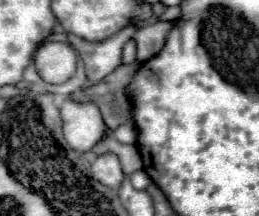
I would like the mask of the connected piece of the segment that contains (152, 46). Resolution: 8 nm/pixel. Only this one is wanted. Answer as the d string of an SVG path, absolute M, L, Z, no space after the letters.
M156 22L156 24L140 26L136 30L132 40L136 42L138 62L146 62L148 58L152 58L162 48L162 42L164 42L170 28L172 28L172 22Z

